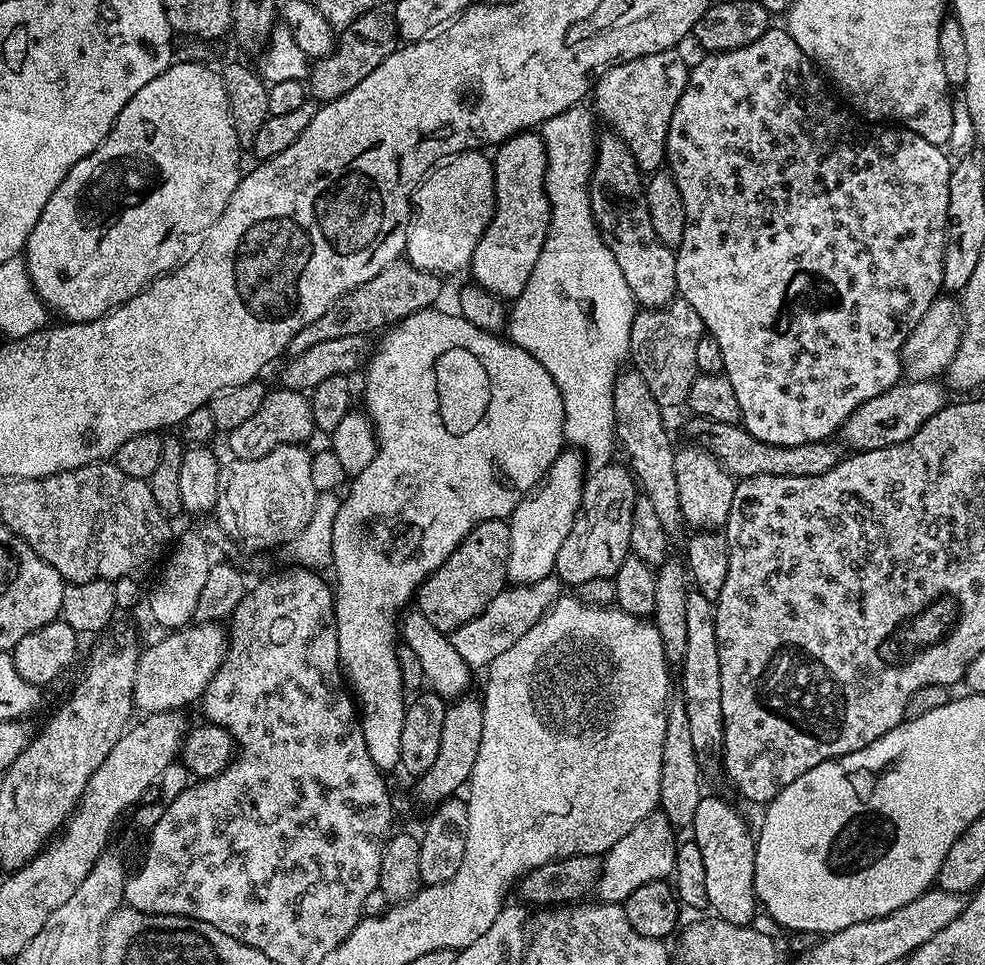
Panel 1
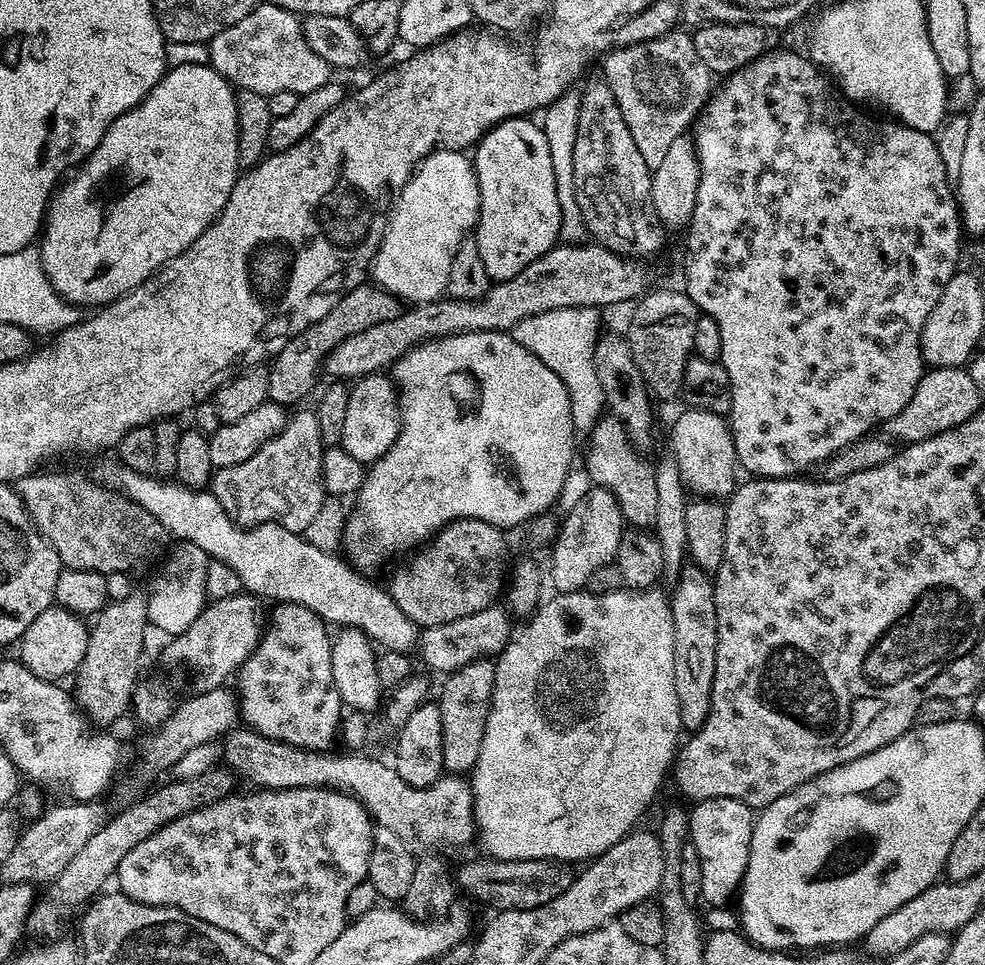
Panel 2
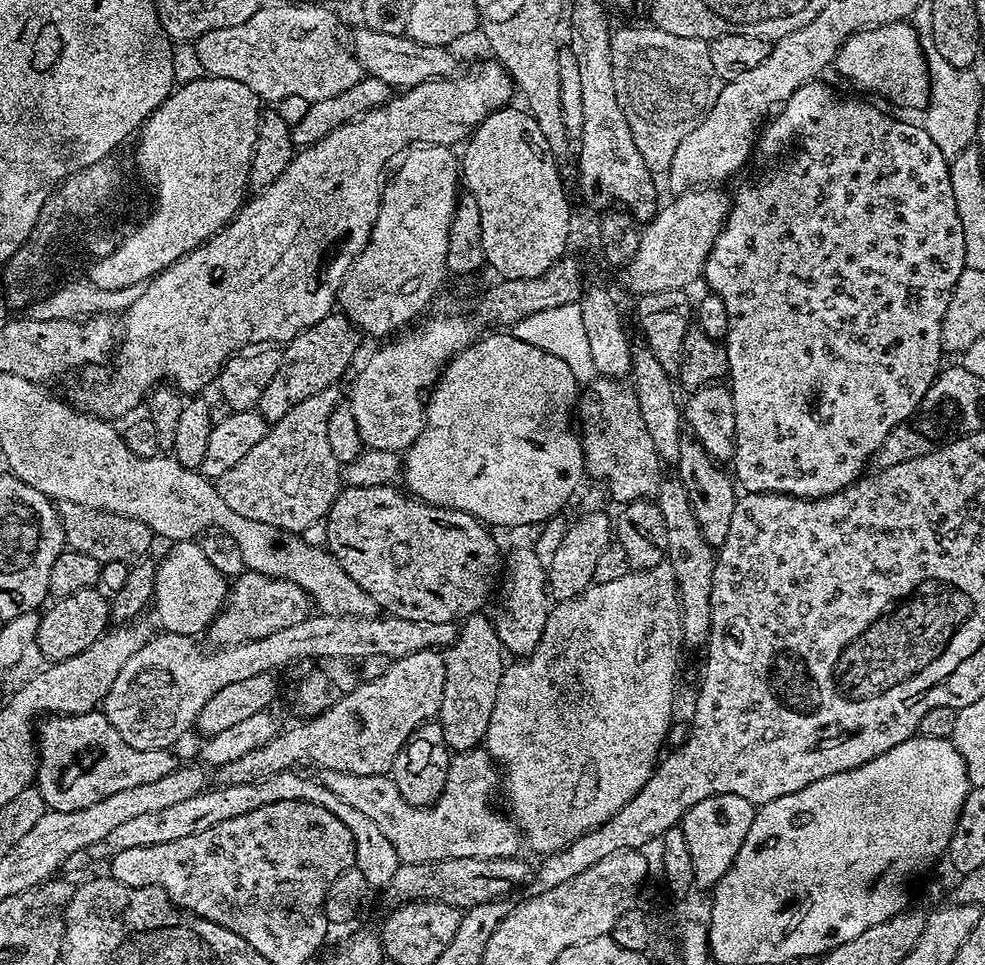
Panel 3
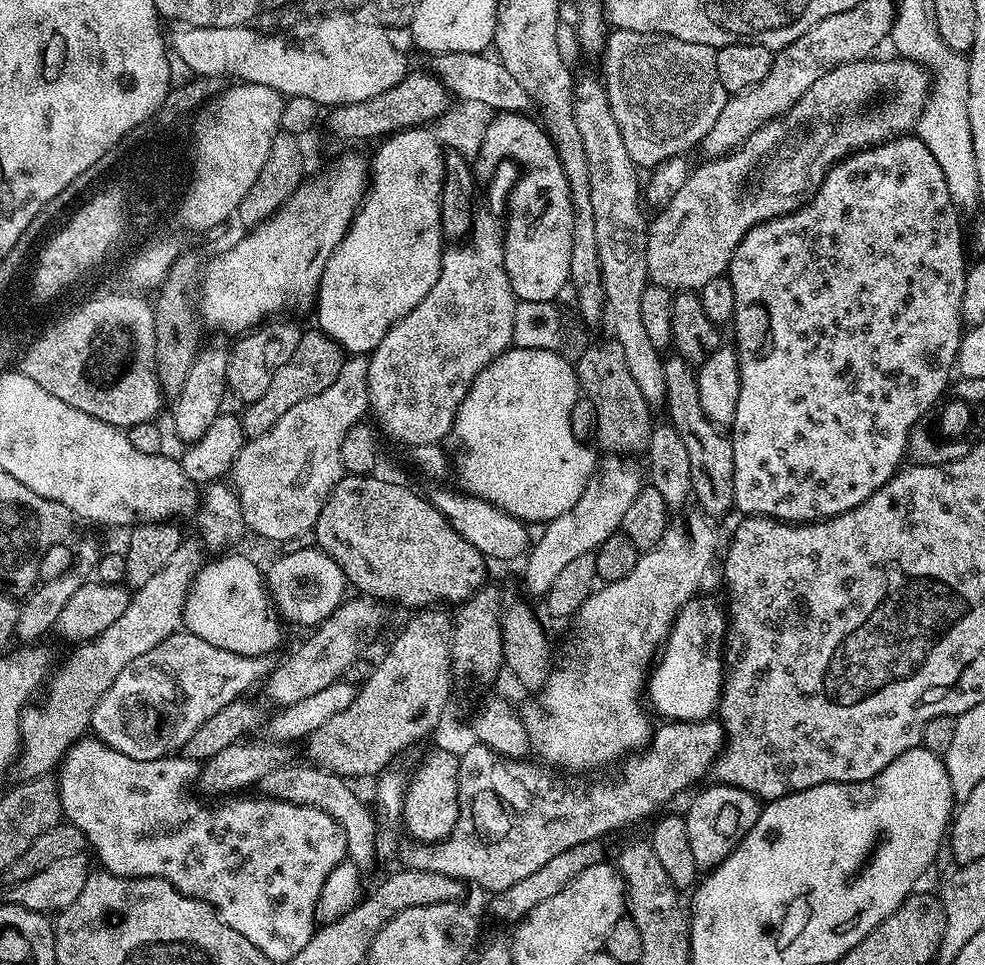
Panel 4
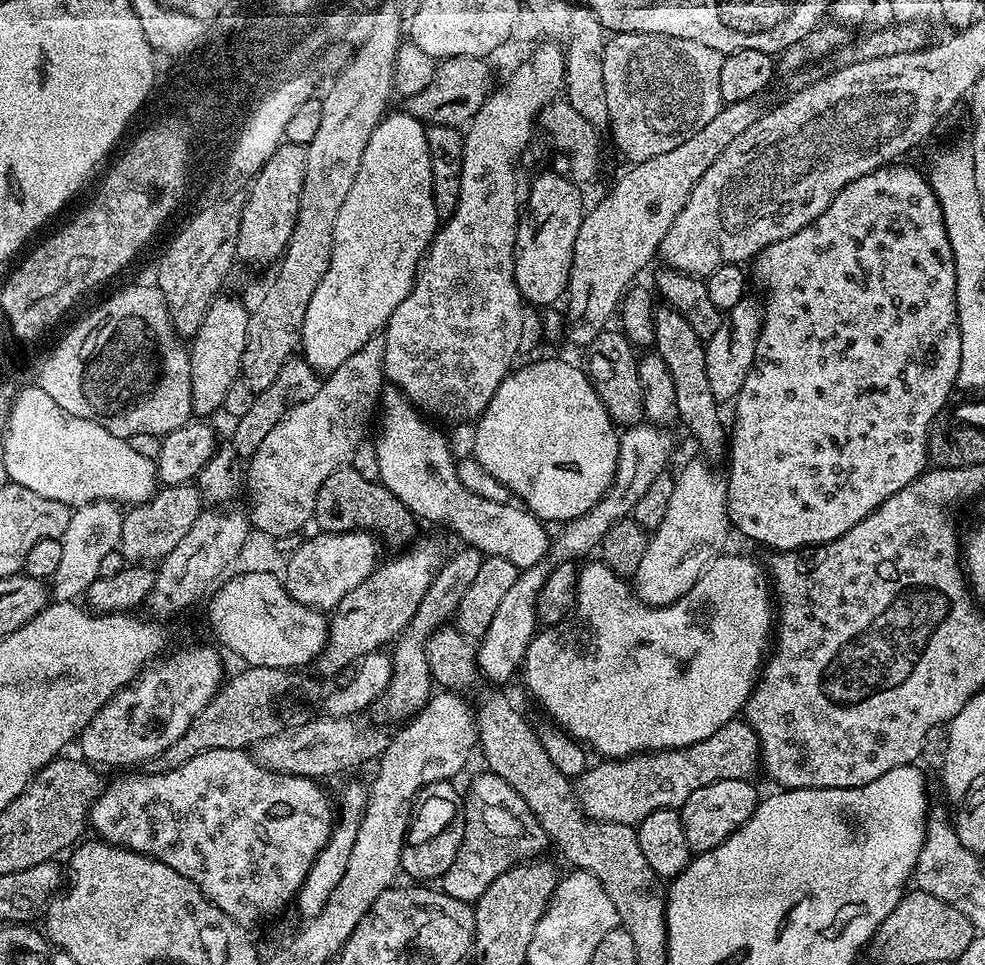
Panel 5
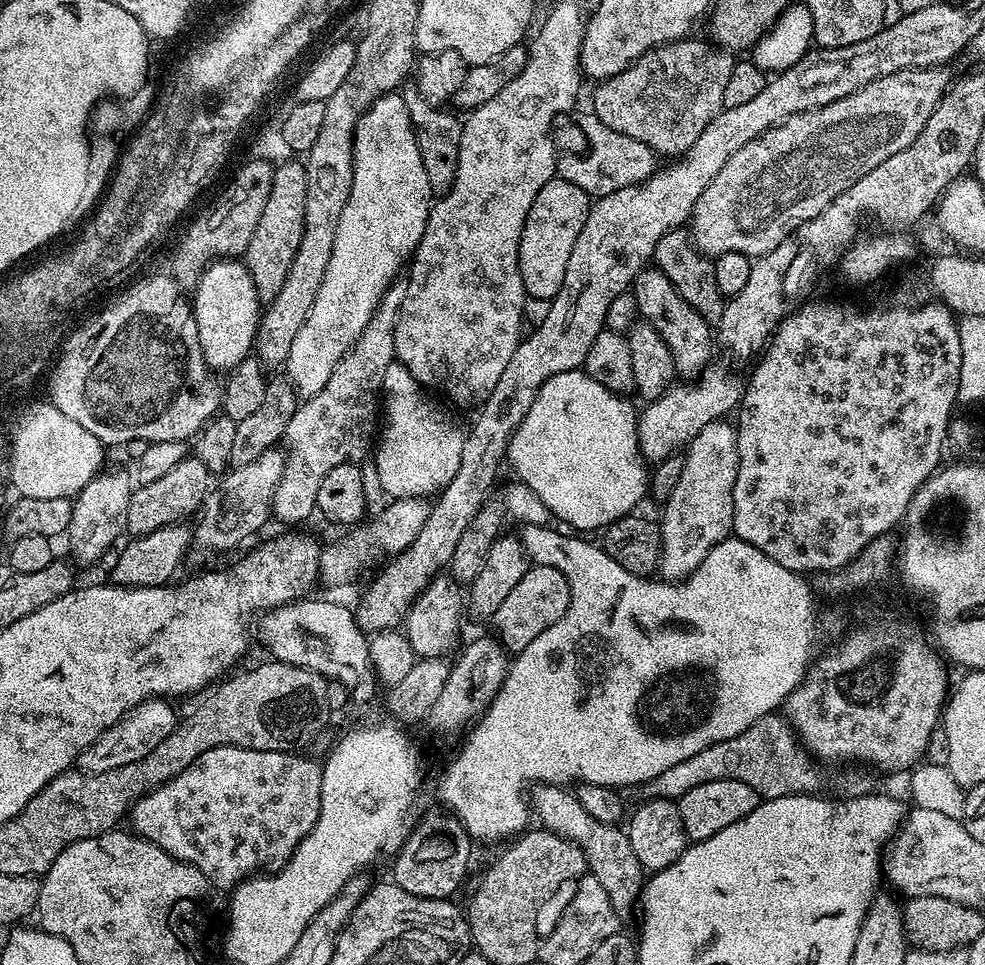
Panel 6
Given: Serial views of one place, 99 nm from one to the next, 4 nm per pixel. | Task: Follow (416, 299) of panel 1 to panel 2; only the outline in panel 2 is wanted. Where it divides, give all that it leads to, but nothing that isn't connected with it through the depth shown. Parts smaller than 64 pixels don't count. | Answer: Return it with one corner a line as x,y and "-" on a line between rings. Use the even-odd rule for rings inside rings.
365,282
358,288
352,288
326,314
326,318
318,318
302,334
292,337
282,346
277,356
273,356
267,365
268,370
268,400
273,404
291,406
299,400
304,400
312,392
316,384
316,375
321,375
324,360
338,346
338,342
346,342
352,334
367,330
369,326
378,326
378,322
390,322
402,311
401,301
391,296
384,288
377,288

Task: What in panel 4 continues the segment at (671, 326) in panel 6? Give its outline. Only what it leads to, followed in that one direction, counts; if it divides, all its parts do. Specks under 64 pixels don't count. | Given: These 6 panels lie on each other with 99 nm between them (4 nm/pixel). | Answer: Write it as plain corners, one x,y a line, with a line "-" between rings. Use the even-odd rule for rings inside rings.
678,354
664,360
665,398
668,408
667,419
682,434
682,442
690,454
690,478
695,503
709,518
724,516
734,508
734,450
732,441
722,433
721,425
710,422
702,410
702,402
698,402
697,369

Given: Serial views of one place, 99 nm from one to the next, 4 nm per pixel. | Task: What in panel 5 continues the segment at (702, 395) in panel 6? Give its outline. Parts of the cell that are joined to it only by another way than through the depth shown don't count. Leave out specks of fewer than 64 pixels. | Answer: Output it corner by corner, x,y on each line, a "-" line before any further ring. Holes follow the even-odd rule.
641,422
625,427
620,432
620,450
618,452
618,466
616,467
616,476
612,480
612,485
608,487
608,492
598,501
593,508
586,514
582,514
578,518
567,521
563,525
564,528
560,533
555,533
554,539
550,544
550,556
556,562
576,562
579,556
584,556
587,552
595,553
599,549
600,541
603,540
606,530
610,530
610,526
614,526
618,521
625,519
633,510
638,502
638,498
642,498
642,494
646,494
646,490
650,487
650,482
654,482
654,478
665,475
668,459
672,456
672,435
673,433
667,428
657,428
654,424

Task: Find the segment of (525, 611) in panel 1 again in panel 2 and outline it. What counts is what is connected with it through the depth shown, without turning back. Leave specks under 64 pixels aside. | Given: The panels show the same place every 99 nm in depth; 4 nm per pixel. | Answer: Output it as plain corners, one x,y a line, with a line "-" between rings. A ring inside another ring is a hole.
493,606
478,610
478,614
466,614
466,618
454,618
454,622
442,622
442,626
423,629
418,641
418,653
439,674
457,672
470,662
492,658
503,652
514,635
512,622
514,620
507,607

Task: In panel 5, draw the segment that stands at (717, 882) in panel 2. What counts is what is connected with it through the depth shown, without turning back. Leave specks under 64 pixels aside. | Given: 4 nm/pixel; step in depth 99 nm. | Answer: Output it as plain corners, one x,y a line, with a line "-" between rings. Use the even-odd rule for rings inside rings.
723,780
702,786
694,790
690,798
686,798
678,811
686,830
686,842
690,842
693,853
711,852
749,820
762,799
761,793
756,793
754,785
752,780

